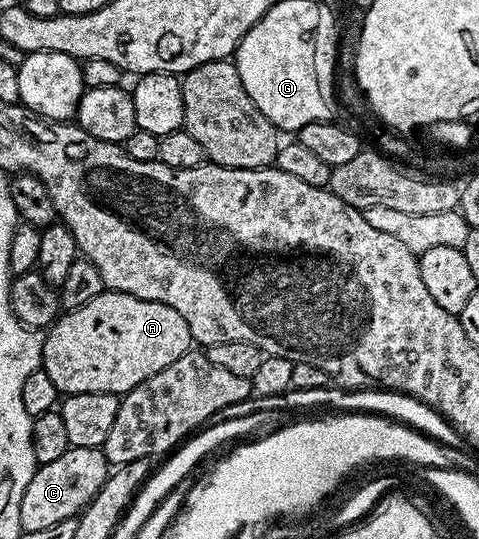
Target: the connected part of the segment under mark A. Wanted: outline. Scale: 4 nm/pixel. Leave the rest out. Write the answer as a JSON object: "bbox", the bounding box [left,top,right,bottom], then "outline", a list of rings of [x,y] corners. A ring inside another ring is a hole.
{"bbox":[41,289,192,397],"outline":[[[109,289],[103,290],[100,297],[88,301],[88,305],[65,312],[49,328],[48,334],[42,345],[41,370],[46,371],[48,377],[56,381],[59,392],[66,395],[112,393],[121,397],[136,385],[140,385],[140,381],[168,369],[168,365],[172,365],[176,357],[180,357],[192,347],[188,325],[184,317],[176,313],[176,309],[163,303],[144,301],[140,297]]]}

